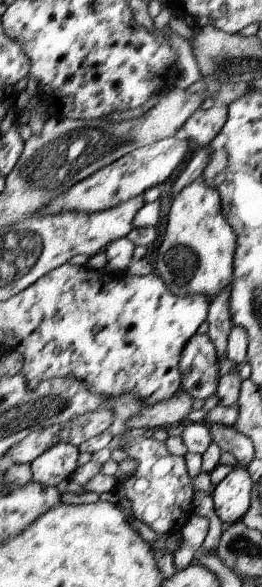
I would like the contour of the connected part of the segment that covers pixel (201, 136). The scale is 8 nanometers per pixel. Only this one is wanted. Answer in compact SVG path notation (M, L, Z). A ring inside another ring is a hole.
M215 104L206 110L198 108L175 136L181 140L192 139L203 148L216 137L217 133L220 133L226 121L228 107L224 104Z

